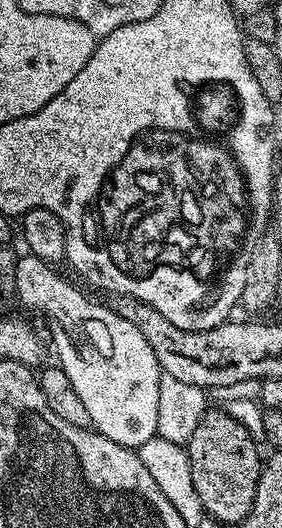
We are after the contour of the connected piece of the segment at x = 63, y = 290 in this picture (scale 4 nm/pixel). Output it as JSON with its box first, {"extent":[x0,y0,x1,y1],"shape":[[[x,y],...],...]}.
{"extent":[16,255,163,449],"shape":[[[32,255],[19,259],[16,266],[16,294],[18,295],[18,300],[22,302],[26,300],[27,306],[31,308],[31,313],[42,313],[46,317],[48,326],[52,330],[53,347],[58,347],[57,367],[63,368],[68,374],[69,380],[71,380],[72,386],[76,386],[76,395],[83,400],[85,408],[90,412],[91,425],[101,436],[107,436],[112,442],[123,444],[125,448],[137,449],[138,445],[148,442],[148,438],[158,435],[159,392],[162,385],[163,372],[156,366],[152,347],[146,344],[144,334],[138,332],[136,326],[130,324],[127,319],[115,315],[113,307],[98,308],[97,302],[89,300],[76,285],[66,284],[65,278],[58,271],[57,267],[46,264],[40,258]]]}

